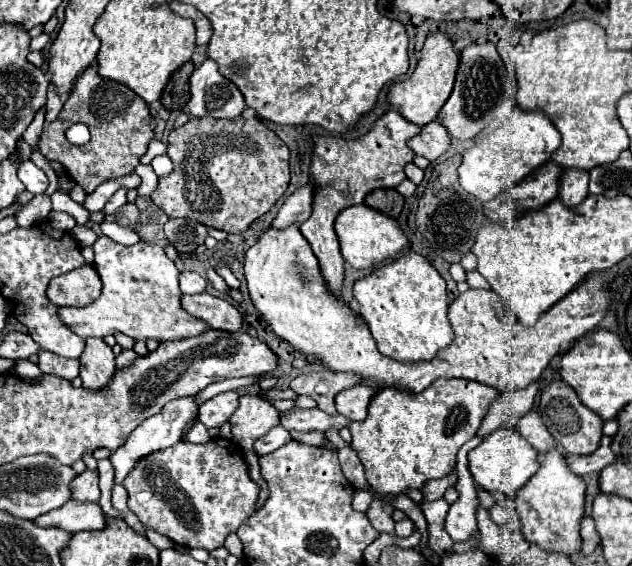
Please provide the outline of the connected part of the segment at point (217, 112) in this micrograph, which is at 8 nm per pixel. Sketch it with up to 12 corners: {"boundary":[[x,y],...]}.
{"boundary":[[207,58],[191,76],[195,118],[237,118],[245,98]]}

